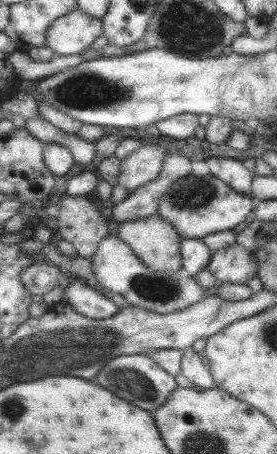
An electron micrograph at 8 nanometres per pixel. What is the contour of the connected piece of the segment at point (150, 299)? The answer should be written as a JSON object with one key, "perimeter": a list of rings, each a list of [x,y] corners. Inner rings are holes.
{"perimeter":[[[115,235],[104,237],[89,261],[93,276],[103,291],[119,294],[127,304],[152,314],[172,314],[205,297],[206,289],[197,284],[193,276],[181,275],[180,270],[167,273],[147,269]]]}

